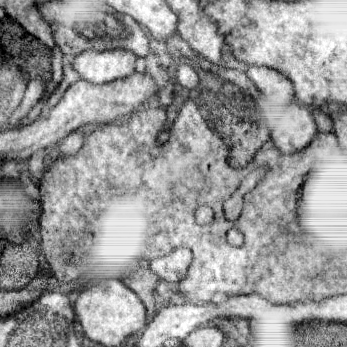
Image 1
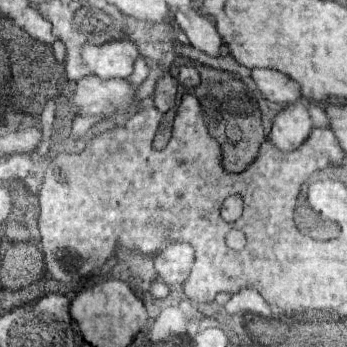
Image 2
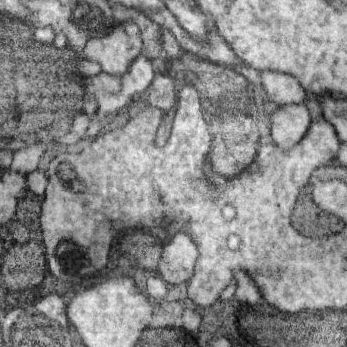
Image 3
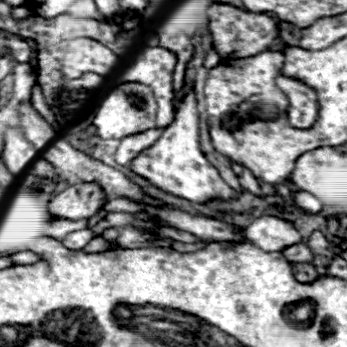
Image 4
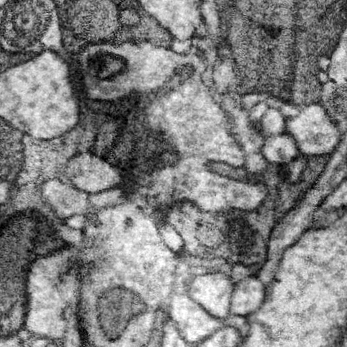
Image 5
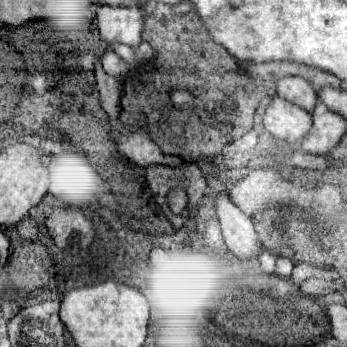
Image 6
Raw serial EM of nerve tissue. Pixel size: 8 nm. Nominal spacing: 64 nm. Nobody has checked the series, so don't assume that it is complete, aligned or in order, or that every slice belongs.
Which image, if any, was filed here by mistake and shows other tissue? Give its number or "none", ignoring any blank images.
4

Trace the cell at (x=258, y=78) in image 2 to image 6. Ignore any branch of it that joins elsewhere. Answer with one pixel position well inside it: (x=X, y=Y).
(x=295, y=90)

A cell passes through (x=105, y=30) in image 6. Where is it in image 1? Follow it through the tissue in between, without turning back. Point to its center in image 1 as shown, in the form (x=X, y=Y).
(x=97, y=67)

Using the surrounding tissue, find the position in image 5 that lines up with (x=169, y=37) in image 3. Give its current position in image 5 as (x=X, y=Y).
(x=310, y=182)

